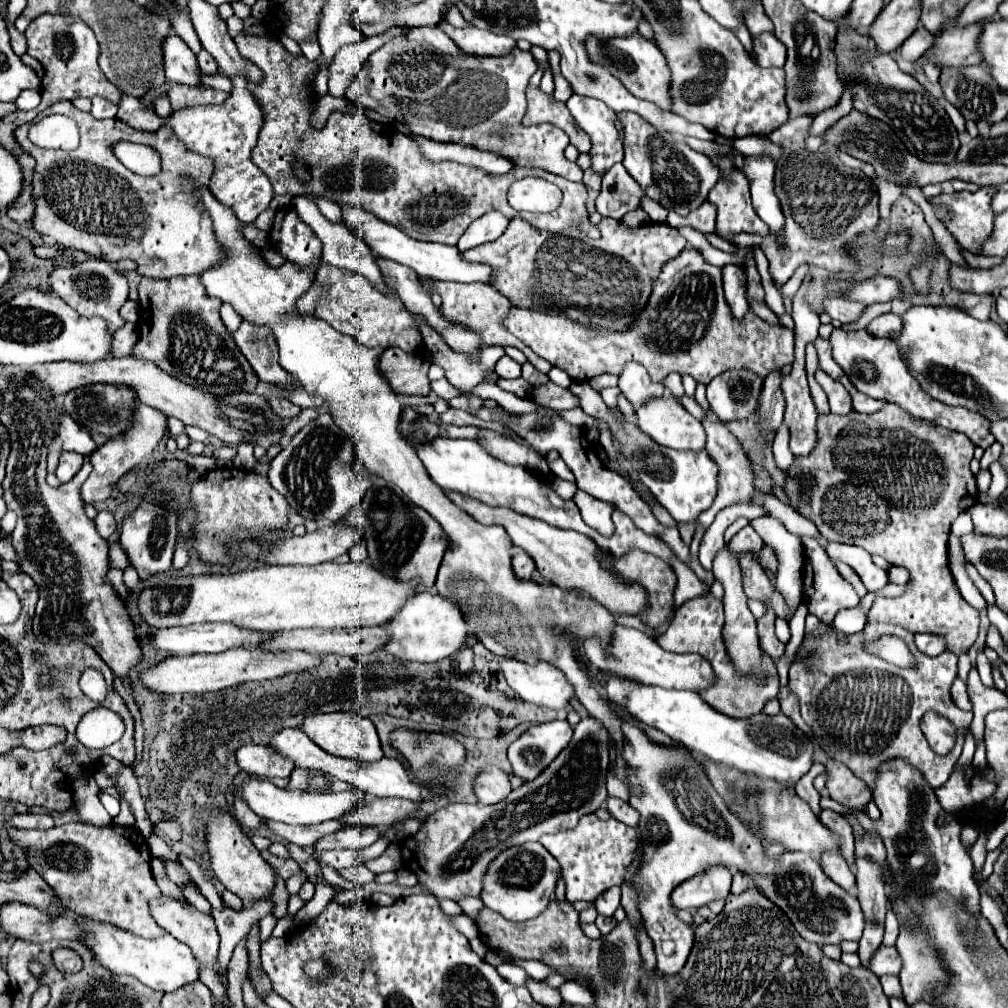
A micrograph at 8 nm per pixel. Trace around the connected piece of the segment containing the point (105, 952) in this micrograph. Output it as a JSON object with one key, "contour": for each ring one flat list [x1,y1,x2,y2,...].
{"contour":[[75,915,77,923,87,929,87,947,95,953,97,961,111,969,111,973,117,975,133,975,137,977,141,983,145,983,151,989,159,989,159,991,177,991,189,983,195,983,199,979,201,973,201,963,193,957,191,949,187,945,183,945,181,941,175,941,175,937,171,935,161,935,159,939,143,939,143,937,135,937,131,931,123,931,111,923,101,923,101,921,93,921,81,915]]}

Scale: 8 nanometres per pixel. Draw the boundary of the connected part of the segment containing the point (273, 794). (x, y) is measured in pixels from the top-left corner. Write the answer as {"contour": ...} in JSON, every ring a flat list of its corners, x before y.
{"contour":[[251,777,251,781,243,783,243,799,247,805,263,819,271,821,283,821,289,825,317,825,333,819,343,819,361,803,365,803,367,795,361,789,347,789,339,793,307,793,307,791,289,791,289,789,279,789,267,779,257,779]]}

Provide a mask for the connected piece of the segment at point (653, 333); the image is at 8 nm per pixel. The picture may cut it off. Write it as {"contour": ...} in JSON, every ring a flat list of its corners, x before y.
{"contour":[[693,247,663,267,647,309,625,333,589,331,567,317,517,307,511,307,505,325,539,357,563,369,575,381,587,381,603,373,621,375,629,361,641,363,651,381,663,381,671,371,677,371,681,375,689,373,705,385,729,369,751,369,765,379,773,371,781,371,783,365,793,363,793,331,763,321,751,307,737,319,723,295,721,267,709,265]]}

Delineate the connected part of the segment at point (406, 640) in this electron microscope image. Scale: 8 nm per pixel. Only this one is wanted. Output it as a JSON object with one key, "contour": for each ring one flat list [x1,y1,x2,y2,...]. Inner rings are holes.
{"contour":[[437,591,417,593,415,597,411,597,411,601,407,601,399,617,395,617,395,621,389,621,383,627,391,633,391,641,383,647,383,651,405,661,421,663,435,663,455,655,469,637,463,611,451,599,439,595]]}

